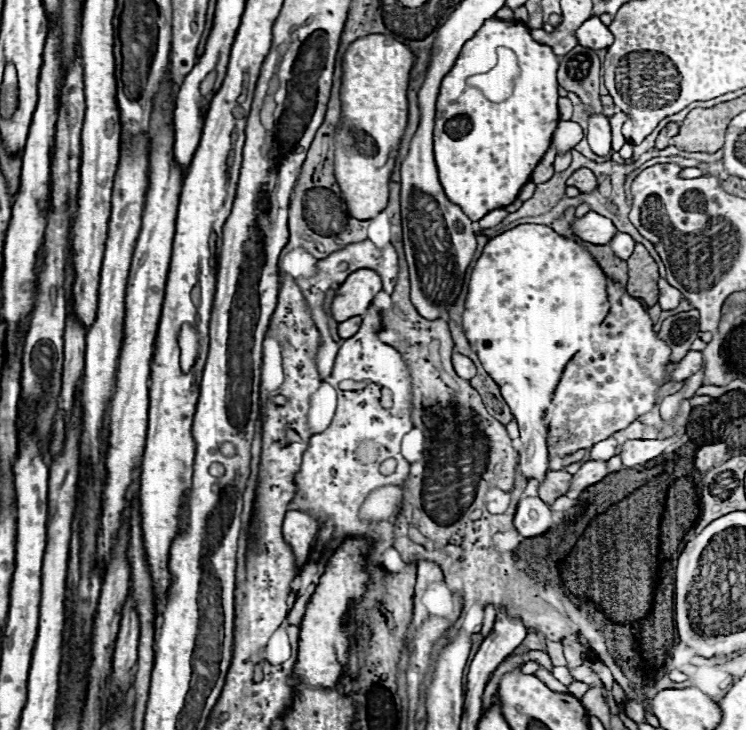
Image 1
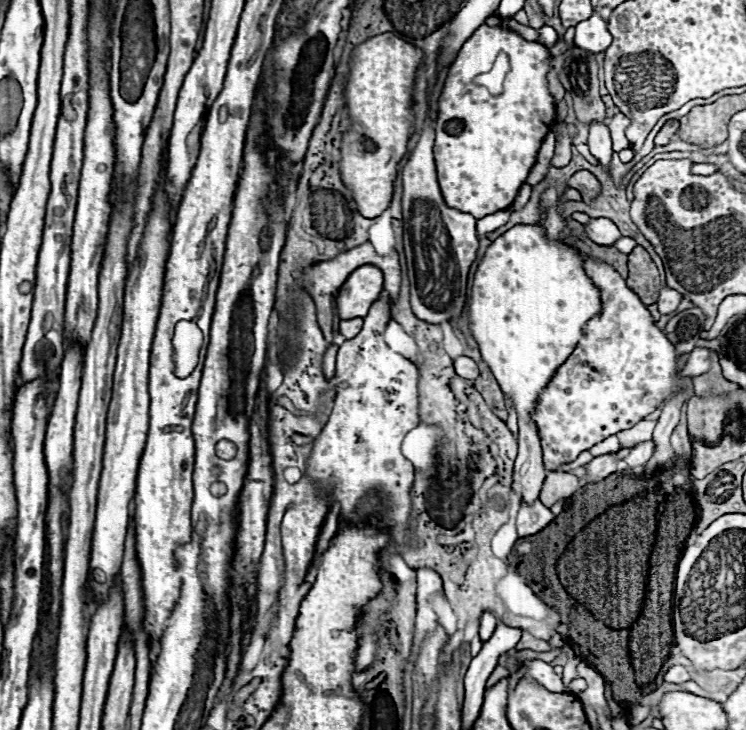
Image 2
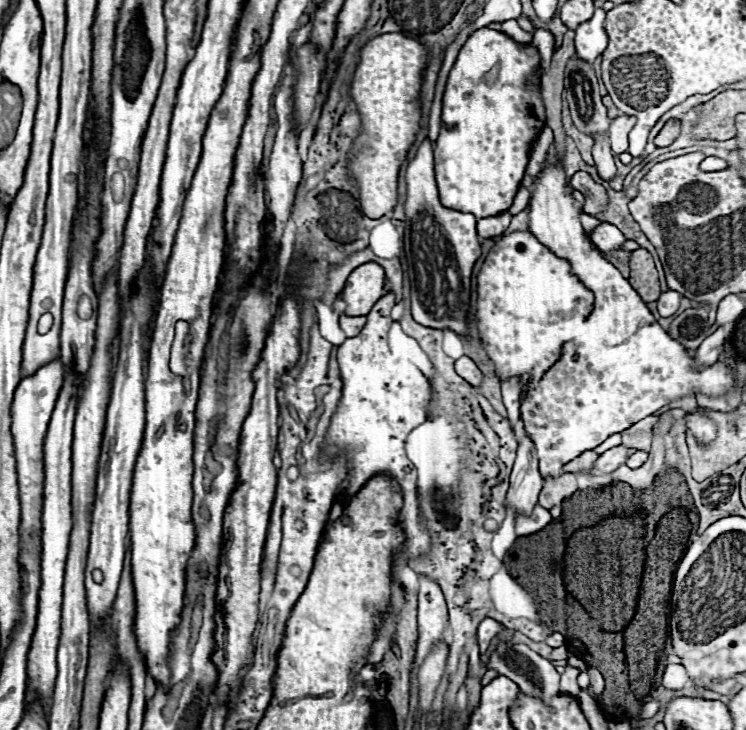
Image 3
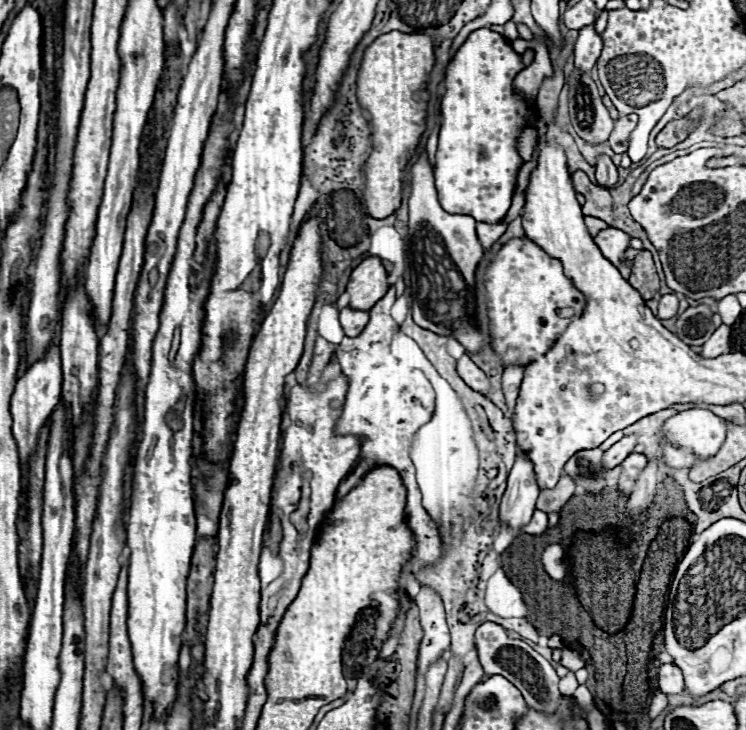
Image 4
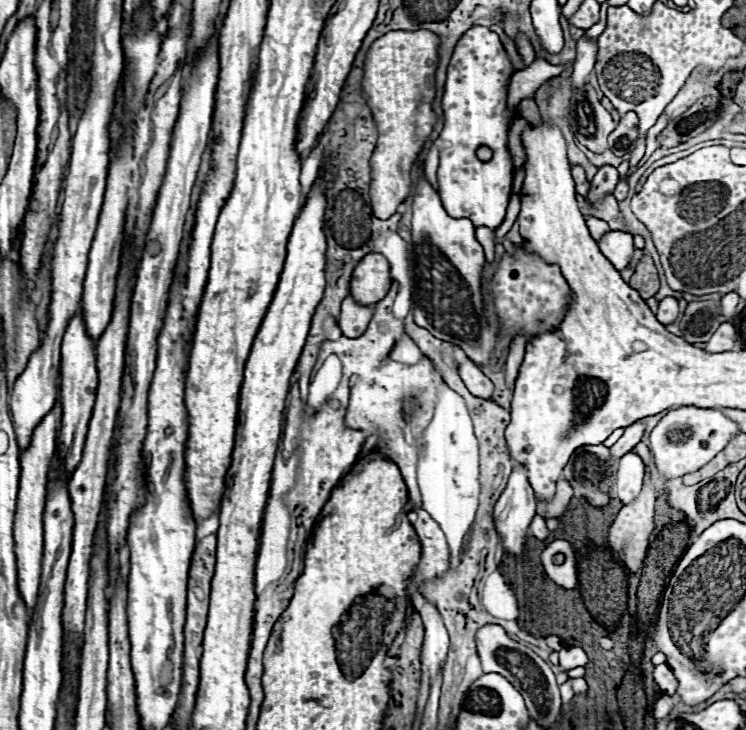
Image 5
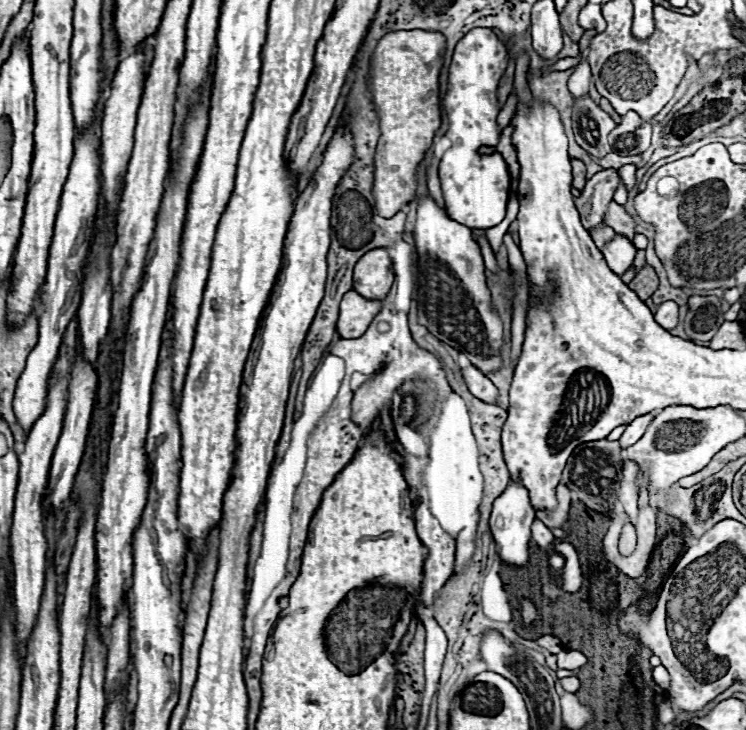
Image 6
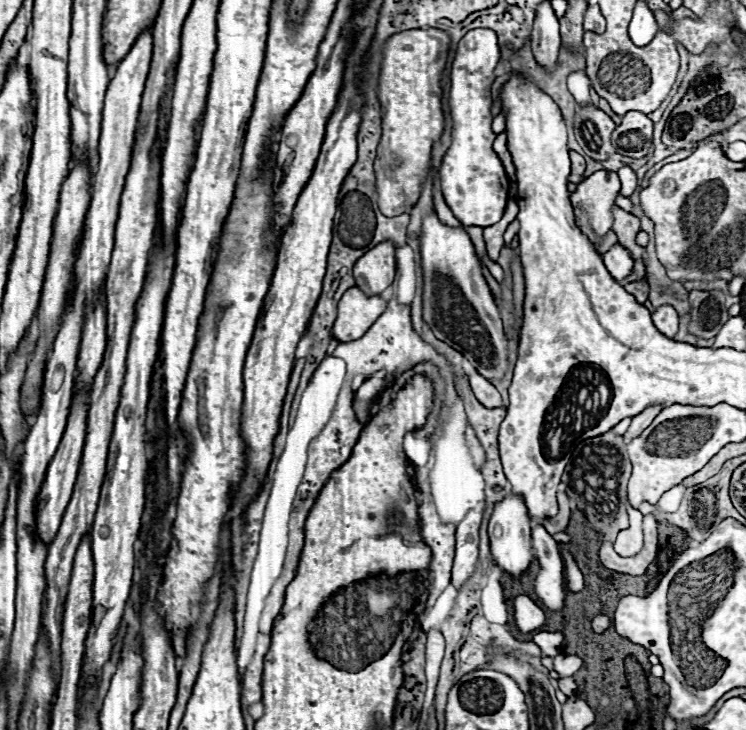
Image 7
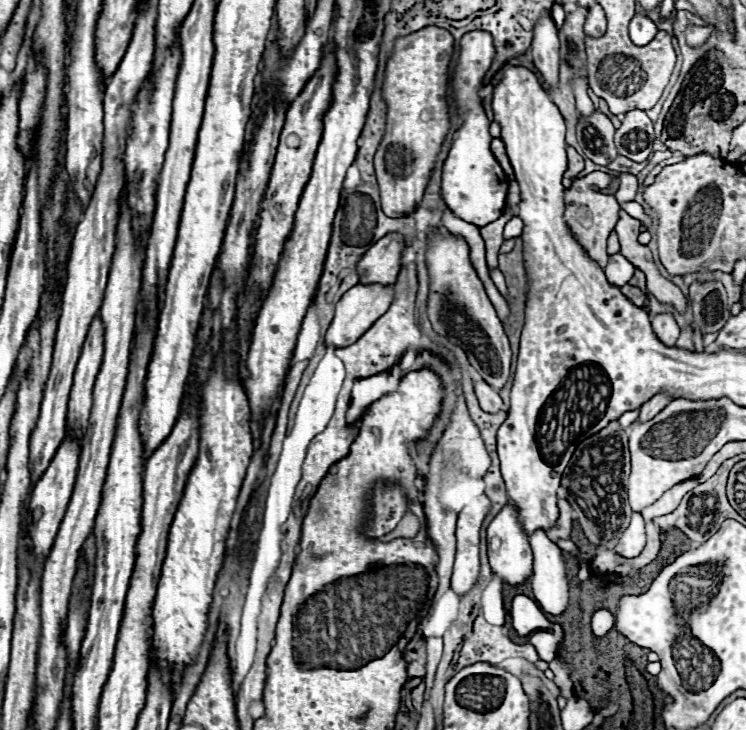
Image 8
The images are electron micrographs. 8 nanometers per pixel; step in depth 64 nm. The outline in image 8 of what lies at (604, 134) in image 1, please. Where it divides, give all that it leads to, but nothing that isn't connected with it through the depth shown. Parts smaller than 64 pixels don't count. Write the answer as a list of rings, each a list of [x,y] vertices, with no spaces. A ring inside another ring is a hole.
[[[592,172],[592,174],[584,176],[584,178],[574,180],[572,188],[564,192],[564,200],[566,200],[566,206],[568,206],[568,224],[570,224],[572,232],[574,232],[574,236],[584,246],[584,250],[588,252],[588,256],[592,260],[596,260],[600,264],[600,268],[604,268],[604,264],[608,262],[606,238],[614,230],[614,224],[616,224],[618,212],[620,212],[620,206],[618,206],[616,198],[614,198],[614,192],[608,192],[612,182],[614,182],[612,174]]]

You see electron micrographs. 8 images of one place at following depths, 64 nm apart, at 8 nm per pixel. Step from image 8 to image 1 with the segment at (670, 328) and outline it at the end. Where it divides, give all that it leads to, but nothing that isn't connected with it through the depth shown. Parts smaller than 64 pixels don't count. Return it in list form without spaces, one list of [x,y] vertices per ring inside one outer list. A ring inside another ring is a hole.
[[[664,278],[658,280],[658,288],[660,288],[660,298],[658,298],[660,308],[662,310],[674,310],[680,304],[682,294],[676,288],[672,288]]]

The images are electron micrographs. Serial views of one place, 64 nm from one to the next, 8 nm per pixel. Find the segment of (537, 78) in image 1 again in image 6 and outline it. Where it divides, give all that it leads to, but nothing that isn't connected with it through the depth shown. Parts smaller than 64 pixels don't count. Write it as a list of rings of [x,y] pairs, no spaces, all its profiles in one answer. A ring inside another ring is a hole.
[[[472,28],[458,44],[452,56],[452,64],[448,70],[448,92],[444,96],[444,110],[448,114],[448,130],[446,136],[452,140],[452,146],[444,152],[438,168],[442,194],[446,212],[452,220],[462,222],[470,228],[492,228],[498,226],[504,220],[506,214],[506,202],[508,202],[508,190],[510,190],[510,172],[508,164],[504,162],[500,152],[494,152],[490,156],[480,156],[480,146],[492,146],[496,148],[500,142],[500,128],[498,128],[498,82],[504,76],[504,60],[506,60],[506,48],[498,40],[498,36],[490,28]]]

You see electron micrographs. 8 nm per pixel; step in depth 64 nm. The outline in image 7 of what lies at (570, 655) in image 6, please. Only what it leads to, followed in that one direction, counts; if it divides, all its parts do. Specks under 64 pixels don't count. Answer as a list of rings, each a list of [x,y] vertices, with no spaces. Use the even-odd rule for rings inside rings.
[[[558,654],[554,658],[554,670],[562,676],[568,676],[568,674],[576,674],[582,666],[582,660],[578,656],[564,656],[564,654]]]

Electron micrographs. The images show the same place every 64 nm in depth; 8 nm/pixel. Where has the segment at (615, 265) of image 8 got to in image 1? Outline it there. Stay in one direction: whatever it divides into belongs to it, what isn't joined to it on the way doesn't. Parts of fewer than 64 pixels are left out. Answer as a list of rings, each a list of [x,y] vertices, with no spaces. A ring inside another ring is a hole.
[[[588,212],[582,218],[574,218],[570,228],[578,238],[582,238],[584,242],[596,244],[596,246],[608,244],[610,238],[616,234],[616,226],[612,224],[612,220],[596,214],[596,212]]]

